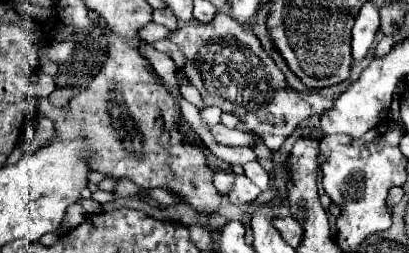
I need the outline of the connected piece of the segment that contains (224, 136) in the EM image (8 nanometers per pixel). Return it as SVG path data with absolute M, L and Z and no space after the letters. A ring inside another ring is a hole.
M215 125L211 129L213 137L217 143L221 145L229 145L229 147L237 147L237 145L247 145L247 147L253 147L255 143L255 135L253 133L241 133L237 129L227 129L225 125Z

